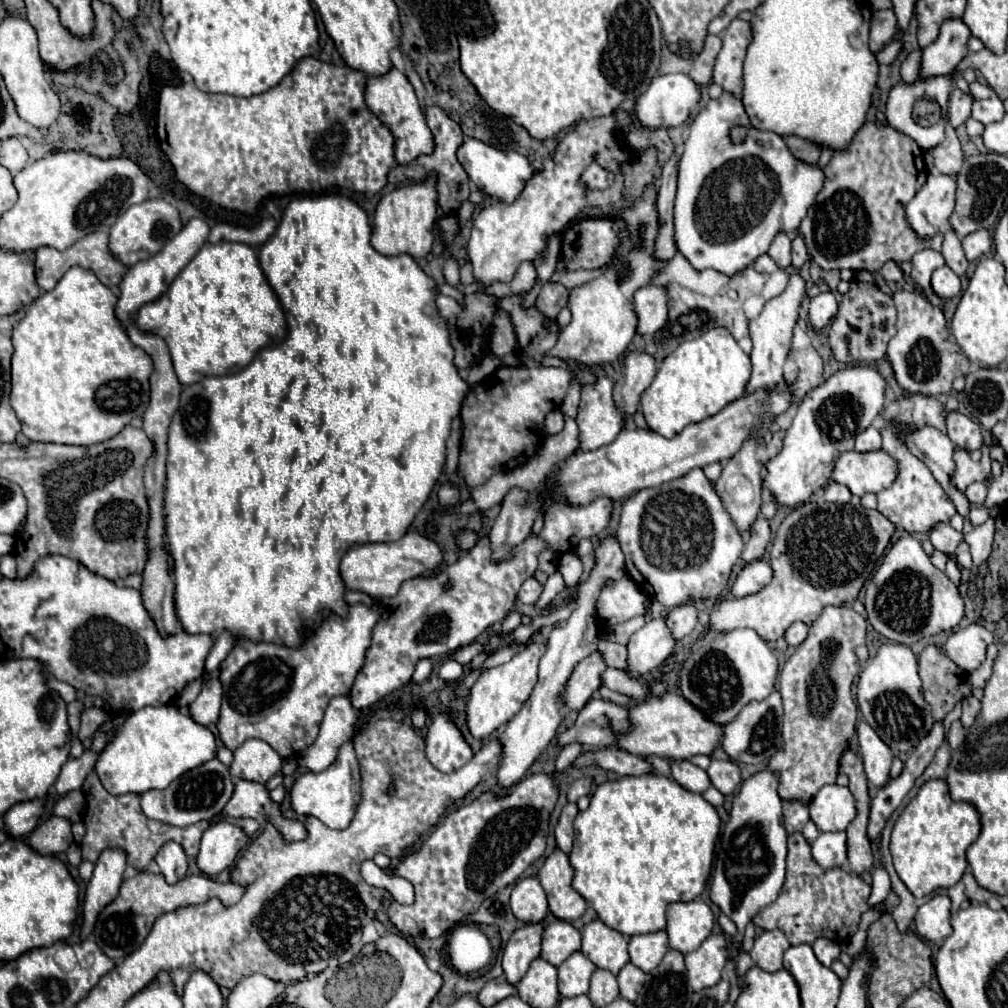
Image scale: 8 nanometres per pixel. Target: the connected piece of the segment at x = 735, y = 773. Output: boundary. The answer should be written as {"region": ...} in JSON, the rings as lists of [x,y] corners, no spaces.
{"region":[[[711,760],[707,774],[711,778],[711,784],[725,796],[733,794],[741,786],[741,770],[731,760]]]}

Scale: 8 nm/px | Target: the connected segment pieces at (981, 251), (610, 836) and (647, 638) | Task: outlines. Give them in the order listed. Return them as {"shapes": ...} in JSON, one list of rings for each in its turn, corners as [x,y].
{"shapes":[[[[987,230],[971,232],[963,238],[963,250],[969,260],[977,260],[991,250],[991,236]]],[[[641,774],[607,780],[593,792],[589,808],[579,812],[574,820],[577,834],[569,854],[575,868],[573,888],[597,910],[599,920],[623,936],[663,930],[667,904],[695,900],[705,890],[719,828],[717,810],[701,794],[683,788],[673,778]]],[[[653,618],[629,638],[627,650],[625,672],[631,678],[643,678],[651,674],[675,650],[675,640],[671,640],[665,620]]]]}

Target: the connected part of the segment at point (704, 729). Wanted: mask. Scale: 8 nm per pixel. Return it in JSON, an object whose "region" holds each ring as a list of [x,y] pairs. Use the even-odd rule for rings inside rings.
{"region":[[[665,692],[661,698],[649,698],[629,708],[633,730],[619,736],[617,746],[635,756],[663,756],[673,760],[689,760],[695,754],[711,754],[723,736],[723,724],[709,720],[695,704],[677,692]]]}

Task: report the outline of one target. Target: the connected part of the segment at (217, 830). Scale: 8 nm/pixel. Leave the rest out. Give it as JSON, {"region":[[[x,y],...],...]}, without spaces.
{"region":[[[217,822],[209,826],[201,838],[201,848],[197,854],[197,868],[213,878],[219,872],[233,866],[237,854],[247,844],[247,836],[241,828],[229,822]]]}

